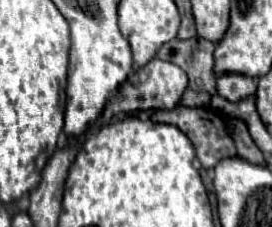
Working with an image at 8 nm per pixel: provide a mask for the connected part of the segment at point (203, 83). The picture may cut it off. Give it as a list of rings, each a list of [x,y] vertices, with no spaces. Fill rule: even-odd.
[[[201,37],[171,39],[169,43],[165,43],[159,49],[157,57],[179,65],[189,77],[191,89],[215,93],[213,49],[215,49],[215,45],[211,41],[201,39]]]

